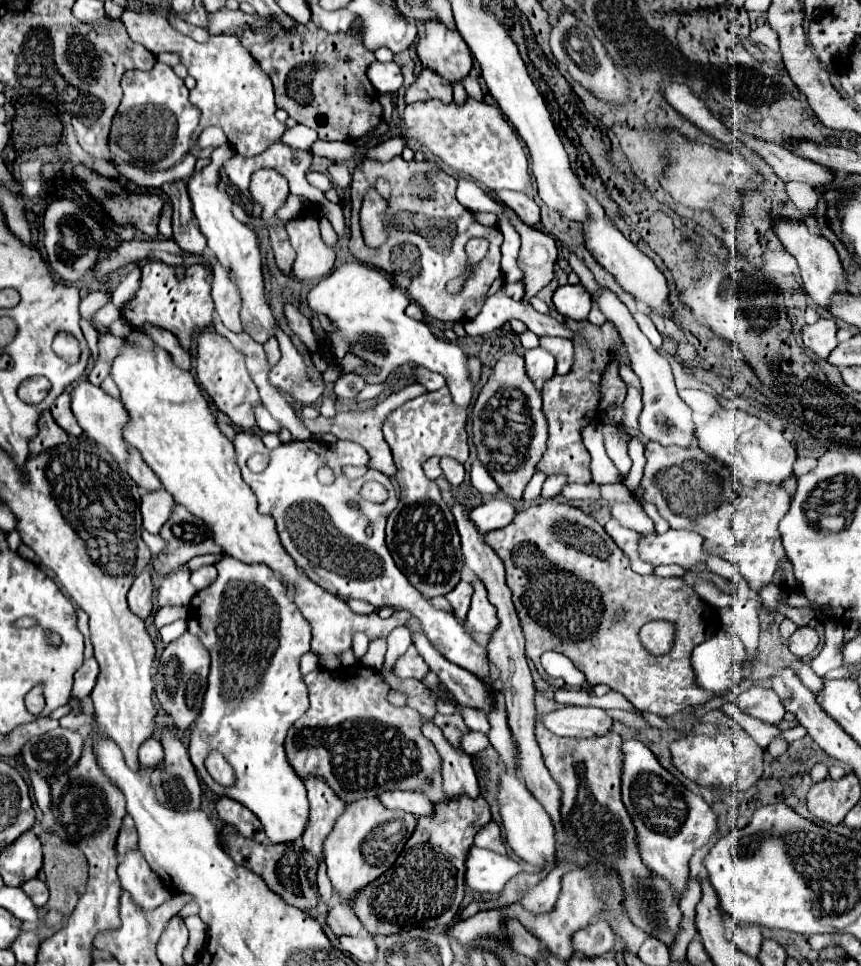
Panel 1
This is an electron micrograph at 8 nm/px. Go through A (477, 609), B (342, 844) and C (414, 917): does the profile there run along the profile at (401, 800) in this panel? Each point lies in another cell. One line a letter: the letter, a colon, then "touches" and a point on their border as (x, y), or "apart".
A: apart
B: touches (395, 809)
C: touches (428, 814)

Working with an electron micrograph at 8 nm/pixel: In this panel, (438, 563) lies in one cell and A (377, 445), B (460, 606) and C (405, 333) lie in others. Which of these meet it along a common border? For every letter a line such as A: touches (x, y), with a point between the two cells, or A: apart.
A: touches (385, 438)
B: touches (452, 588)
C: touches (453, 399)

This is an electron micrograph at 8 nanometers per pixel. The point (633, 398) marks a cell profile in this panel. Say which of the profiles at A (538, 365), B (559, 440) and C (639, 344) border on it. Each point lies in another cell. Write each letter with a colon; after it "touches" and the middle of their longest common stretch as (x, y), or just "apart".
A: apart
B: touches (625, 395)
C: touches (642, 408)

